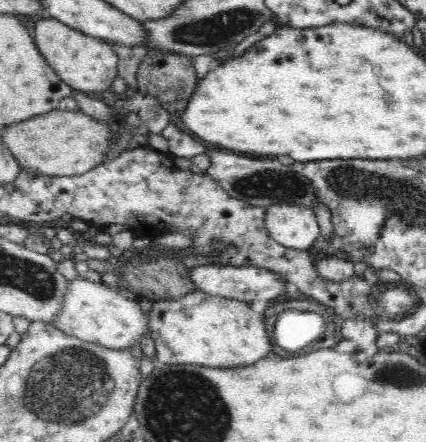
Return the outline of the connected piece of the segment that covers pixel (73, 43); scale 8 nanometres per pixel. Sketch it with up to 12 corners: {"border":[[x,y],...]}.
{"border":[[51,17],[34,43],[77,92],[110,90],[119,56],[109,42]]}

